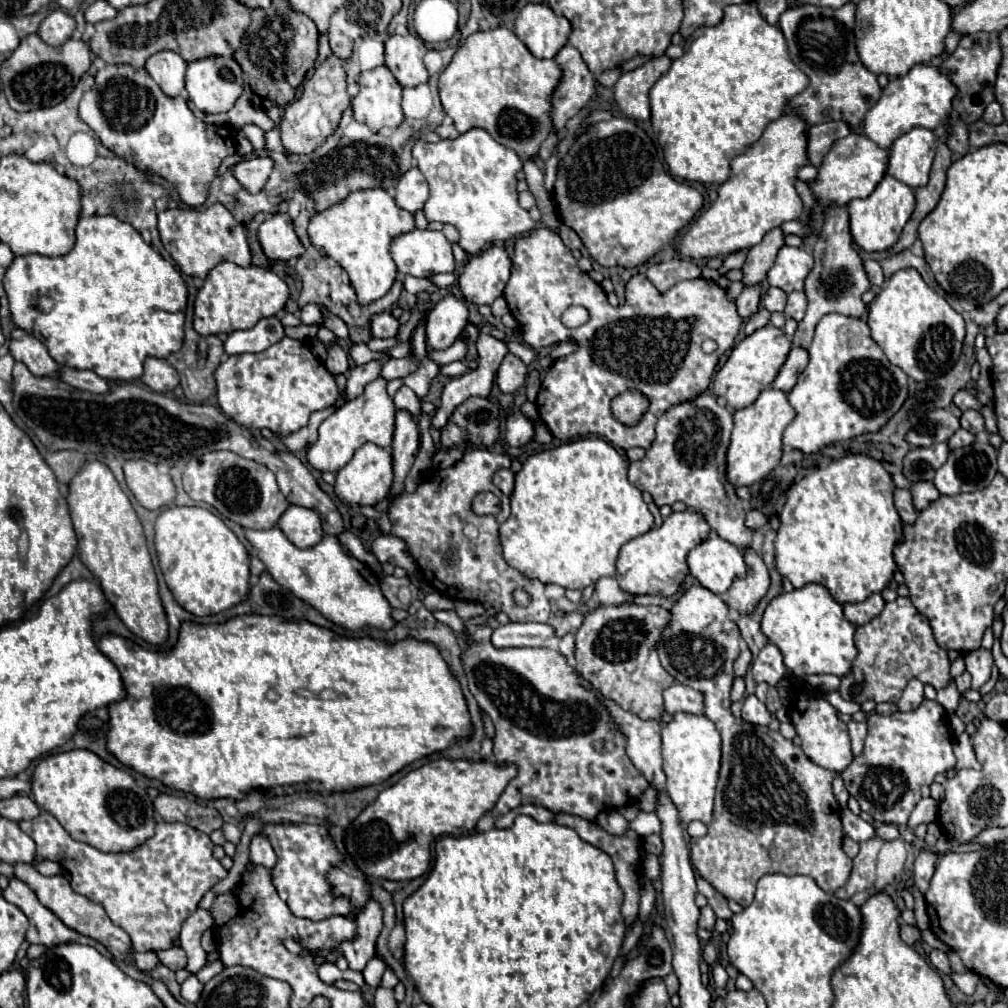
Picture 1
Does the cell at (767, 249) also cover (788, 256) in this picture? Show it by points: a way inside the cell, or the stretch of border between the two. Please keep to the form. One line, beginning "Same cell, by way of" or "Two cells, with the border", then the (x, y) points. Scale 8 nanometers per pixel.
Two cells, with the border (765, 282), (767, 272), (773, 267), (779, 250), (786, 245)

